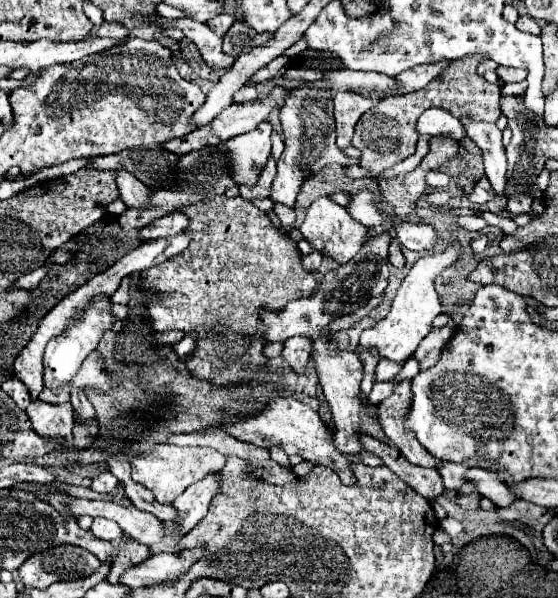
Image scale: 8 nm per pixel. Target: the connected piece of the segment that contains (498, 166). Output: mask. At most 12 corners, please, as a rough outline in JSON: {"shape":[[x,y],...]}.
{"shape":[[461,117],[481,149],[485,175],[503,195],[507,157],[495,123]]}

